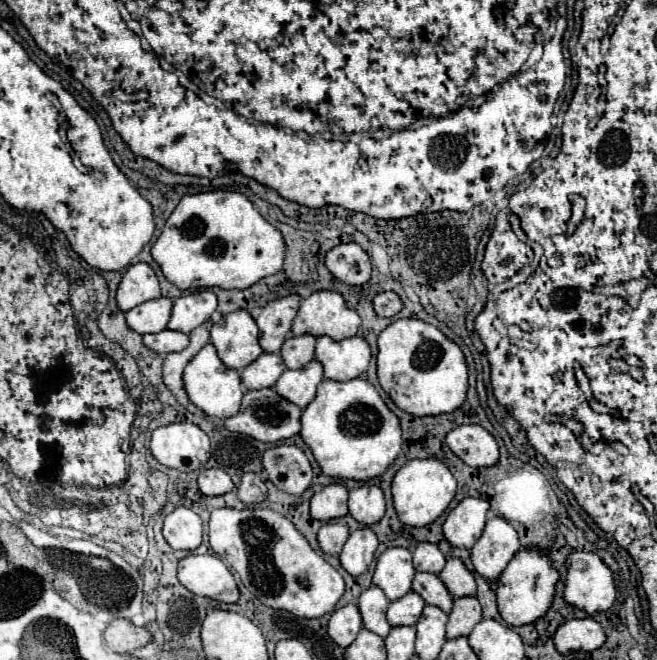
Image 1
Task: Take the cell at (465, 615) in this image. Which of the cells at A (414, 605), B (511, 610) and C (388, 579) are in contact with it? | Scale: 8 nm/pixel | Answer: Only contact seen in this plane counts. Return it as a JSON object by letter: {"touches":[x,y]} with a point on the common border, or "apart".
{"A":"apart","B":"apart","C":"apart"}

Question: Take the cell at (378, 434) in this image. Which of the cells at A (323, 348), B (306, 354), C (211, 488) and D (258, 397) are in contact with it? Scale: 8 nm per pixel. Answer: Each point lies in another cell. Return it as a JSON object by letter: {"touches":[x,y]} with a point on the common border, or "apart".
{"A":{"touches":[344,381]},"B":"apart","C":"apart","D":{"touches":[300,421]}}

